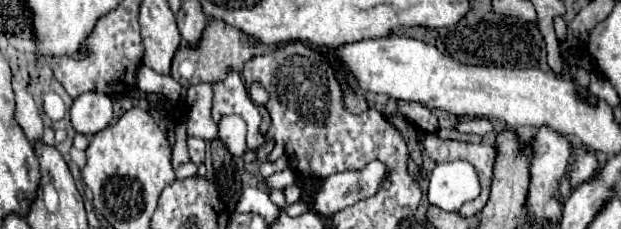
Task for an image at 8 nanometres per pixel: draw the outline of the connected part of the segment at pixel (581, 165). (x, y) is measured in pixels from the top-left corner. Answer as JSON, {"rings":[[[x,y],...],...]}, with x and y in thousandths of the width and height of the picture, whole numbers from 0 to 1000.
{"rings":[[[931,655],[931,690],[928,690],[928,716],[921,725],[918,742],[918,786],[921,786],[921,812],[934,812],[940,803],[944,786],[950,786],[957,769],[963,734],[963,699],[957,672],[950,672],[947,655]]]}

